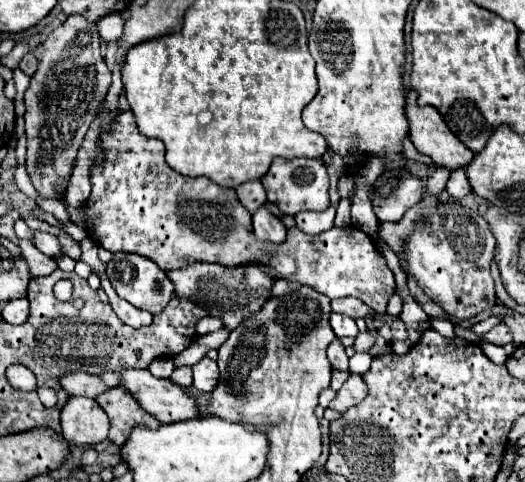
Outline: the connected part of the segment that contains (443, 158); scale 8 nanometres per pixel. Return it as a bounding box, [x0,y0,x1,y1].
[406,90,474,170]

